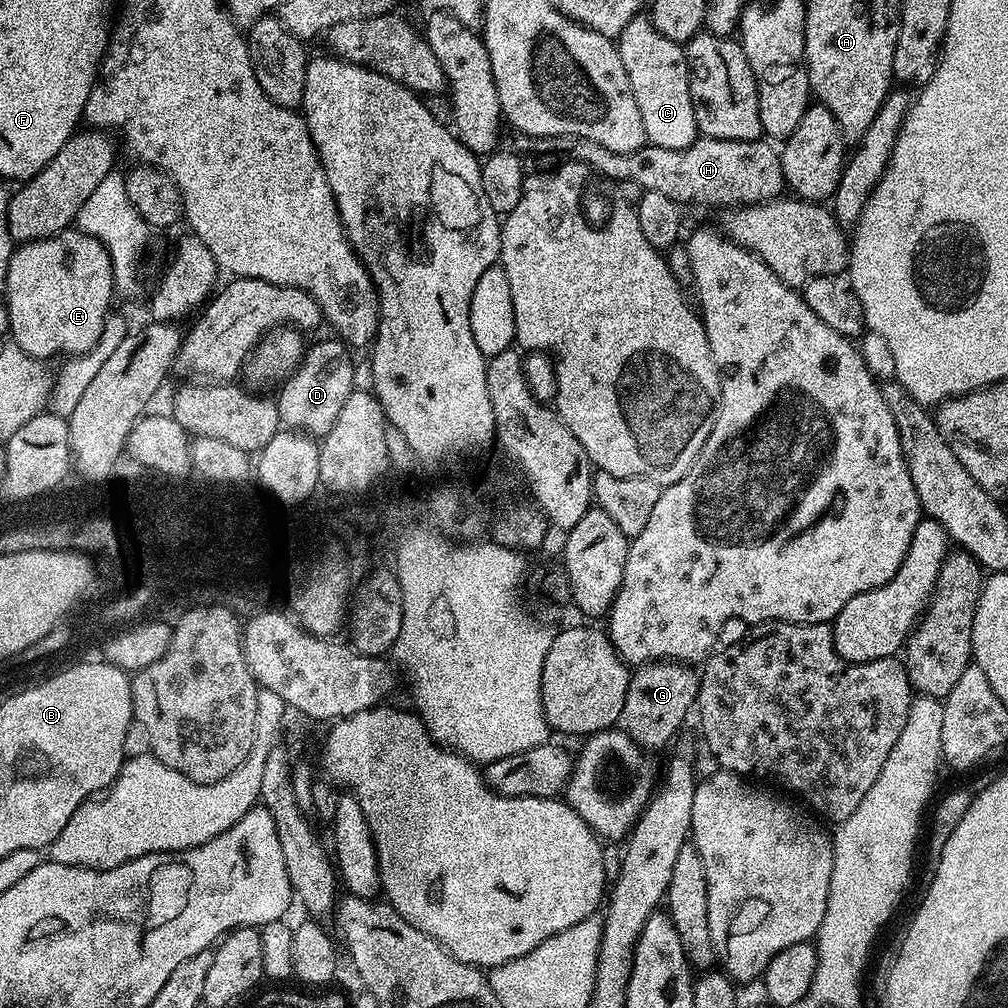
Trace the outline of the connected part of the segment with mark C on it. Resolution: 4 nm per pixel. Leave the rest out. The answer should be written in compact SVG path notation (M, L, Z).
M643 15L636 16L626 30L622 30L618 47L622 66L626 66L626 74L634 90L634 102L638 102L638 110L642 114L645 141L654 146L666 146L666 150L682 150L693 144L698 133L684 48L658 34L651 19Z

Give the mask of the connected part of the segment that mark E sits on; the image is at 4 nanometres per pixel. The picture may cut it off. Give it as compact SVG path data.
M65 230L21 243L10 258L6 291L15 347L42 361L59 352L64 358L81 356L98 342L104 320L113 307L112 258L108 247L79 230Z

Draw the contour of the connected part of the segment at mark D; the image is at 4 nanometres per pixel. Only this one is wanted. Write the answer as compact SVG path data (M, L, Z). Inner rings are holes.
M339 338L320 340L307 345L304 357L291 376L279 385L280 396L275 397L281 425L285 429L304 433L305 436L322 438L338 422L338 413L346 398L357 387L356 368L352 365L353 353L349 345Z

